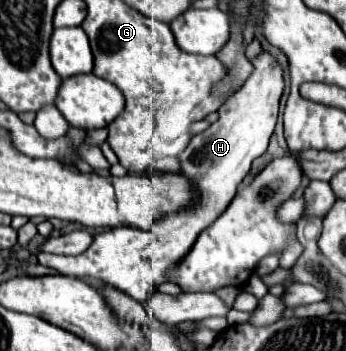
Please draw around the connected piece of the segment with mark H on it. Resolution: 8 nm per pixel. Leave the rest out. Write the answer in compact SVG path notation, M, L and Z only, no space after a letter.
M265 50L251 60L253 72L245 84L219 108L219 120L213 122L205 132L191 138L185 152L179 156L181 172L201 190L201 200L195 208L169 214L161 222L155 222L149 232L133 230L137 234L127 236L125 228L111 228L107 232L95 234L93 244L79 256L59 256L49 252L39 252L37 260L43 266L67 272L67 276L91 276L97 278L127 296L145 302L155 292L157 286L167 282L167 268L175 266L195 244L199 232L219 218L225 206L233 200L237 186L247 176L251 162L259 158L269 144L279 116L279 100L285 90L283 68Z

